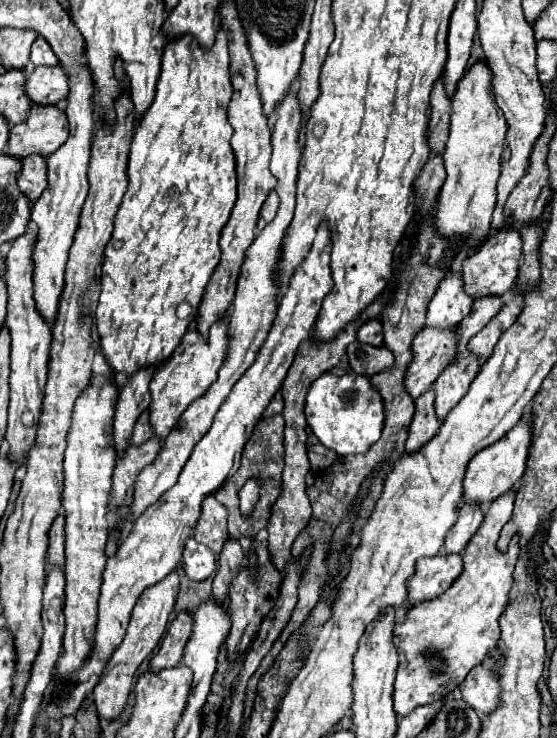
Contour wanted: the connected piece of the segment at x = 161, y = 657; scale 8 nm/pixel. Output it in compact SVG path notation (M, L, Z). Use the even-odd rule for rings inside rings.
M180 611L178 617L170 623L162 647L158 655L152 659L152 671L176 667L182 661L182 651L192 635L192 623L194 623L192 615L194 615L192 611Z

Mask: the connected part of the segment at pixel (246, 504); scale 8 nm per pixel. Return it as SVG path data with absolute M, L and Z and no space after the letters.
M248 479L246 485L242 487L242 491L240 491L240 513L244 515L244 519L248 519L248 515L252 515L252 509L256 505L256 501L260 499L258 491L260 491L258 479Z

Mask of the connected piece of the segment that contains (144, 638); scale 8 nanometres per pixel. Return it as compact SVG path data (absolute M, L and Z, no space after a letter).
M172 573L168 575L168 579L162 579L160 583L148 587L144 595L140 597L140 603L136 603L136 611L132 611L132 619L128 625L128 635L124 637L120 647L116 647L116 651L112 653L112 659L108 659L108 667L104 667L104 675L100 675L100 683L94 687L94 703L98 707L98 715L102 721L114 721L122 715L124 705L128 703L128 697L134 687L136 669L152 653L152 649L160 643L166 631L170 613L174 609L178 583L180 583L178 575Z

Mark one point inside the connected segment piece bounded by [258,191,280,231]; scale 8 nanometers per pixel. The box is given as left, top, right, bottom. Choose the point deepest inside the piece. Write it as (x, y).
(268, 212)

